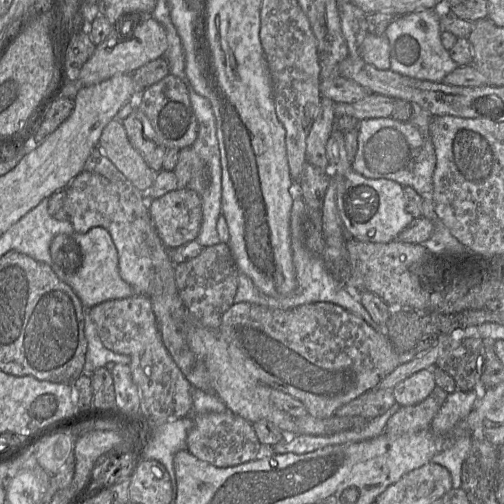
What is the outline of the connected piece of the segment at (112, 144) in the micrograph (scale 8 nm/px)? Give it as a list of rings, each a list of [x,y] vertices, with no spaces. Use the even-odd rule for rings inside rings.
[[[113,119],[104,128],[99,141],[103,154],[141,192],[153,185],[156,174],[130,143],[123,123]]]

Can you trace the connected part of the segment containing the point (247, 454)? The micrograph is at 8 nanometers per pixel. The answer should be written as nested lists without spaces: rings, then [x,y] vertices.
[[[228,410],[189,416],[192,416],[194,426],[187,437],[187,450],[197,459],[218,468],[233,467],[258,459],[261,443],[250,422]]]

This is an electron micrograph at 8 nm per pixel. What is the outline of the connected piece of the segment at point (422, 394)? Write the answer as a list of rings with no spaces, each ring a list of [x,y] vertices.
[[[423,369],[398,383],[392,391],[395,402],[403,407],[420,403],[435,387],[432,369]]]

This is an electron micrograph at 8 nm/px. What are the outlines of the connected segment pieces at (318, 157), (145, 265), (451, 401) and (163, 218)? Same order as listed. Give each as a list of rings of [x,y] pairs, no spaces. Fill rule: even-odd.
[[[321,98],[318,115],[306,140],[306,161],[321,170],[328,168],[326,144],[337,119],[334,105],[335,103],[329,98]]]
[[[83,170],[64,189],[66,192],[66,211],[75,232],[87,233],[93,227],[105,228],[115,244],[119,260],[119,274],[135,292],[147,295],[152,287],[153,263],[144,233],[135,225],[135,219],[124,211],[121,200],[103,176]]]
[[[457,390],[452,394],[448,394],[440,410],[434,416],[430,426],[430,430],[435,435],[446,438],[444,448],[433,456],[431,462],[439,464],[449,471],[452,479],[452,488],[454,489],[461,488],[462,465],[469,455],[472,442],[471,432],[465,423],[465,419],[477,405],[480,396],[480,390],[472,390],[469,392]]]
[[[189,188],[171,191],[149,200],[148,207],[157,233],[168,249],[175,249],[198,237],[203,210],[195,191]]]

